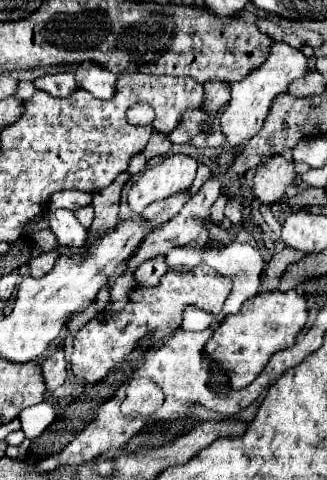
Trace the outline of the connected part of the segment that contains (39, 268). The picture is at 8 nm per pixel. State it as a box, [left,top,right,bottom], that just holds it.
[28,251,56,277]

